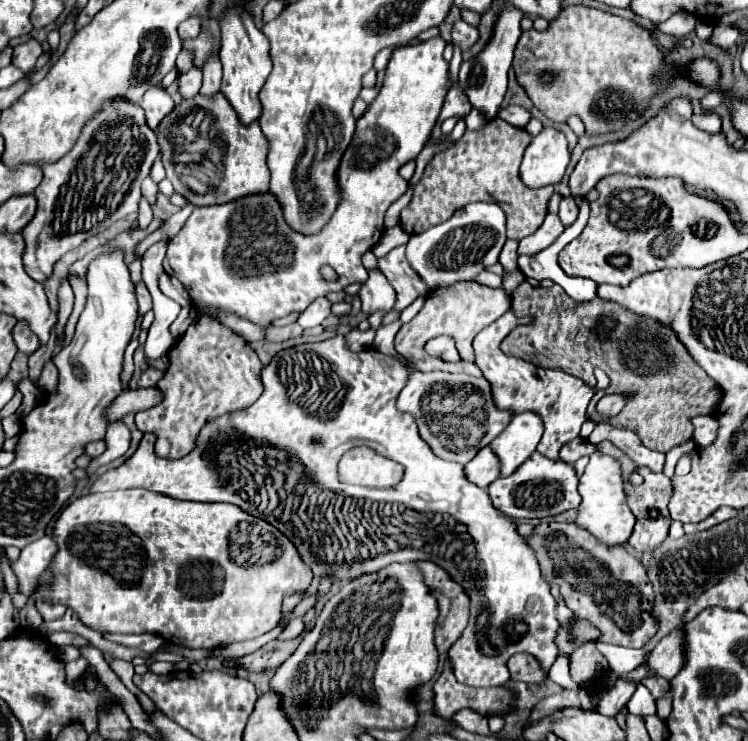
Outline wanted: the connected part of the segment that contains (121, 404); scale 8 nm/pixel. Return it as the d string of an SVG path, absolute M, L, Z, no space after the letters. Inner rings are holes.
M138 387L134 391L126 389L108 409L108 421L118 421L128 413L138 413L138 411L146 411L154 405L158 405L162 401L162 391L158 391L158 387Z

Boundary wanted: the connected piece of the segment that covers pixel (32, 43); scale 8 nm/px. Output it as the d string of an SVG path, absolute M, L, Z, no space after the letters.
M30 39L30 41L20 43L20 45L14 47L12 63L16 67L20 67L24 73L28 73L36 65L36 61L38 61L40 55L42 55L42 45L36 39Z

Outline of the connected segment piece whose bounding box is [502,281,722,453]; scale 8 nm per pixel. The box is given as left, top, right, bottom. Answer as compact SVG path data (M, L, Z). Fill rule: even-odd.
M528 281L520 283L512 293L512 311L516 317L536 315L536 323L518 325L502 341L502 351L544 369L562 369L564 373L580 377L590 387L596 385L594 369L600 367L610 377L610 385L592 397L588 419L634 431L648 449L668 453L672 447L692 439L692 418L710 415L720 403L720 387L702 371L702 367L696 367L692 375L690 353L682 347L682 341L674 331L662 327L656 319L634 315L618 303L600 297L574 303L558 285L544 289L532 287ZM606 393L634 393L634 397L618 415L602 417L594 407Z

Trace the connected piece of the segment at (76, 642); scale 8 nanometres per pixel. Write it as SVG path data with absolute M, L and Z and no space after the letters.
M64 631L52 633L49 636L49 641L52 644L58 646L59 648L64 648L69 645L81 648L90 644L90 642L87 639L79 636L78 634Z

